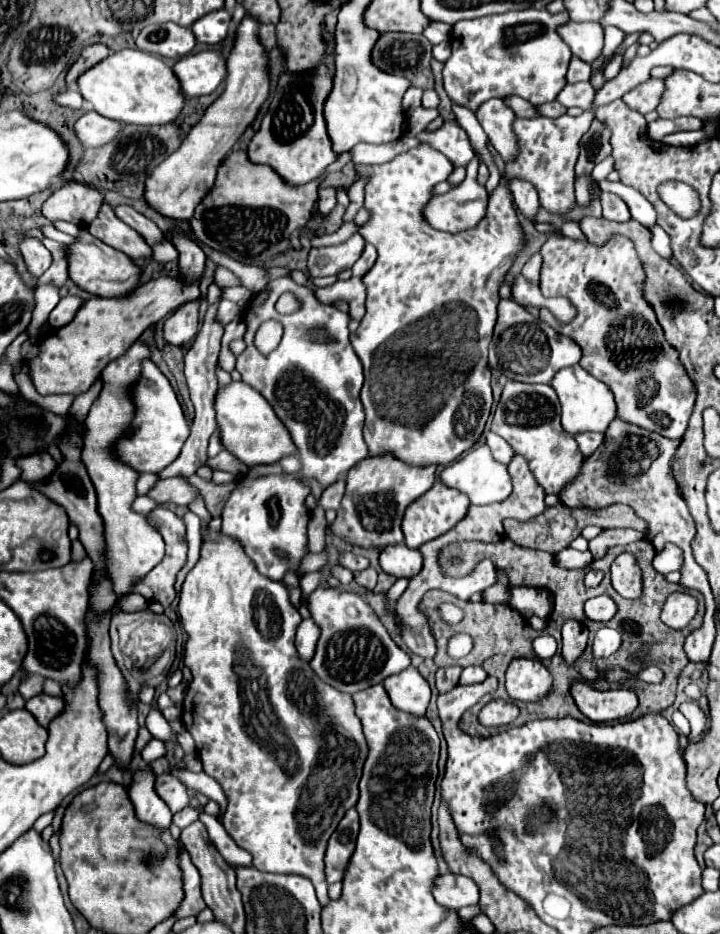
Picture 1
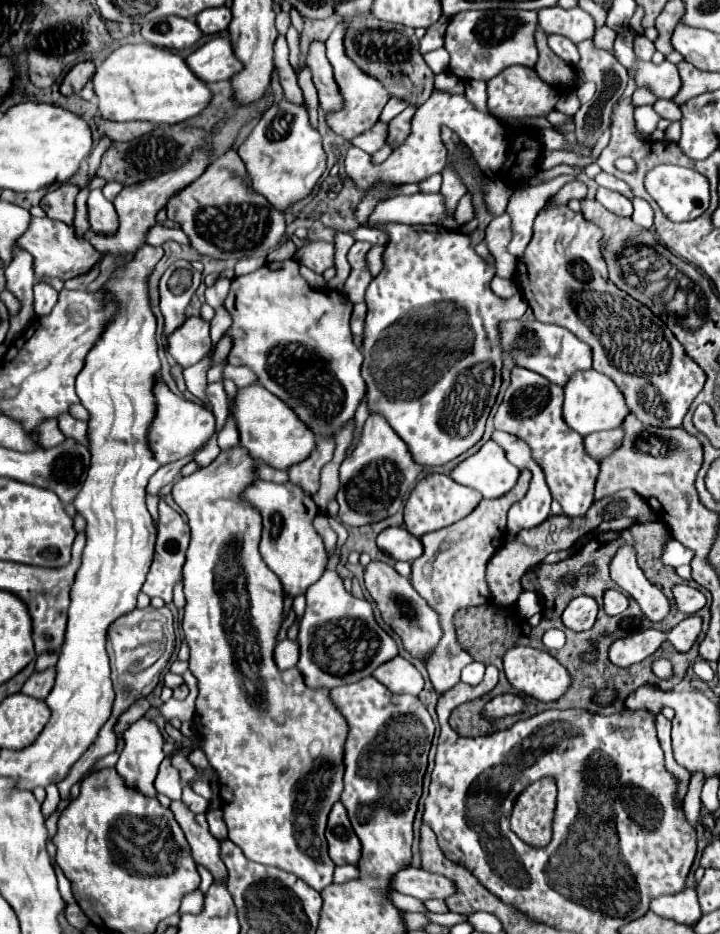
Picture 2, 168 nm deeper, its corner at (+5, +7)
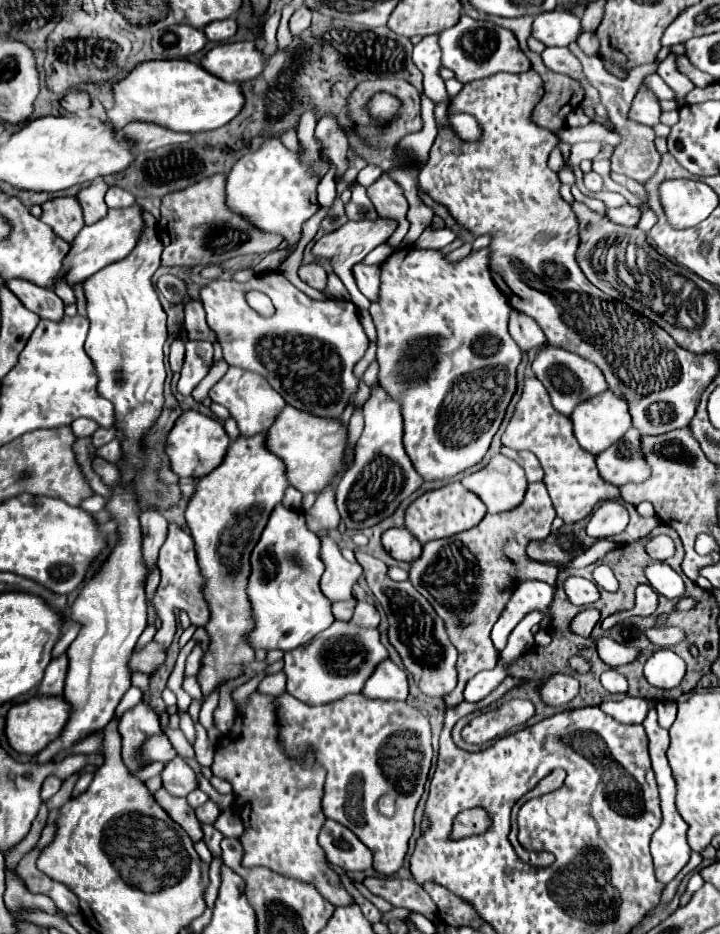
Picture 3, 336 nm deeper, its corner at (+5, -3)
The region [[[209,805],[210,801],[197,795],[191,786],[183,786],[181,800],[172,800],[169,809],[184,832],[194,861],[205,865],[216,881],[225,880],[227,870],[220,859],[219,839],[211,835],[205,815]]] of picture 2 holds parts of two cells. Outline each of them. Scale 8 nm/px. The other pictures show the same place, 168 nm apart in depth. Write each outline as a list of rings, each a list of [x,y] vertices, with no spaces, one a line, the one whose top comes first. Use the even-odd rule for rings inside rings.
[[[183,786],[181,801],[195,814],[205,814],[209,811],[210,801],[192,791],[191,786]]]
[[[172,800],[169,809],[184,832],[194,861],[205,865],[216,881],[225,880],[227,870],[220,859],[219,839],[211,835],[206,815],[195,814],[181,800]]]

